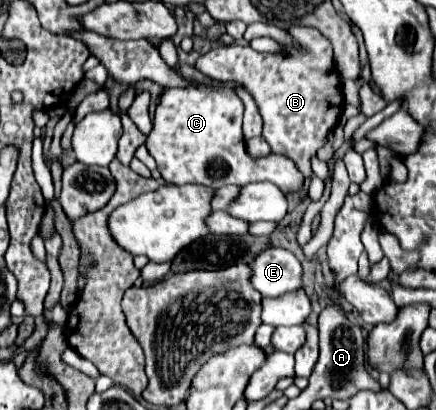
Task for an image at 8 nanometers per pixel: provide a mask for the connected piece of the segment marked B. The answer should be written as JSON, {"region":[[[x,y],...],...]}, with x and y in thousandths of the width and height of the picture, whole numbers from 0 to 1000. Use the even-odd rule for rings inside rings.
{"region":[[[672,61],[663,80],[681,105],[695,110],[690,124],[654,115],[663,139],[640,129],[589,129],[571,110],[530,105],[461,134],[447,163],[502,202],[539,198],[544,207],[567,212],[603,280],[603,339],[617,349],[622,368],[672,388],[681,412],[700,432],[713,432],[713,383],[745,349],[750,324],[773,305],[791,241],[782,198],[759,173],[764,115],[736,85],[736,76],[722,66]]]}

